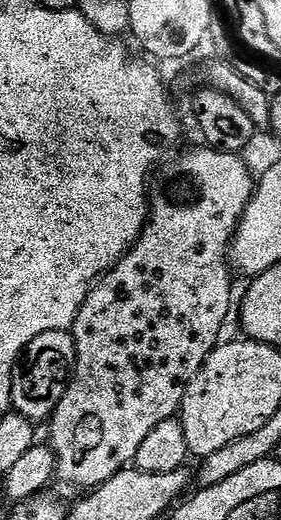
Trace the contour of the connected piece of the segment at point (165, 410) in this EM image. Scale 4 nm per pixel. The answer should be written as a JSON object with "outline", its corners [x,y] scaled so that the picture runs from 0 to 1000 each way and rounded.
{"outline":[[[712,283],[715,287],[673,287],[662,294],[644,294],[633,298],[619,310],[591,308],[584,315],[569,319],[548,331],[537,342],[537,354],[530,358],[530,421],[516,427],[516,440],[502,446],[502,458],[495,458],[484,467],[477,467],[473,477],[431,496],[431,504],[409,512],[409,515],[388,519],[327,556],[317,558],[310,575],[295,583],[295,590],[281,590],[281,606],[267,613],[267,621],[256,629],[260,658],[267,660],[267,675],[274,677],[274,704],[260,708],[260,729],[246,735],[238,752],[224,760],[224,767],[210,775],[210,783],[189,792],[181,804],[181,815],[171,819],[174,840],[171,846],[181,850],[181,862],[189,873],[196,875],[196,890],[203,892],[196,917],[206,927],[221,925],[231,933],[249,933],[260,940],[288,940],[285,944],[327,944],[352,938],[367,929],[381,929],[381,921],[395,921],[413,910],[431,908],[438,902],[456,902],[488,885],[488,869],[495,867],[495,858],[509,852],[509,844],[523,844],[523,835],[548,825],[548,821],[566,821],[566,813],[580,813],[580,806],[598,802],[630,802],[641,783],[644,769],[658,758],[658,744],[669,740],[673,731],[690,725],[698,717],[712,713],[722,706],[722,698],[737,688],[744,688],[758,673],[772,669],[779,658],[790,654],[786,631],[801,625],[801,615],[815,610],[815,592],[833,592],[836,571],[829,579],[829,540],[815,535],[815,525],[822,527],[822,504],[815,500],[815,473],[829,467],[829,456],[843,448],[843,433],[858,427],[858,415],[865,406],[879,406],[879,390],[900,379],[900,367],[907,362],[907,340],[886,335],[886,325],[879,319],[858,312],[861,304],[840,294],[783,294],[772,287],[747,287],[740,283]]]}

